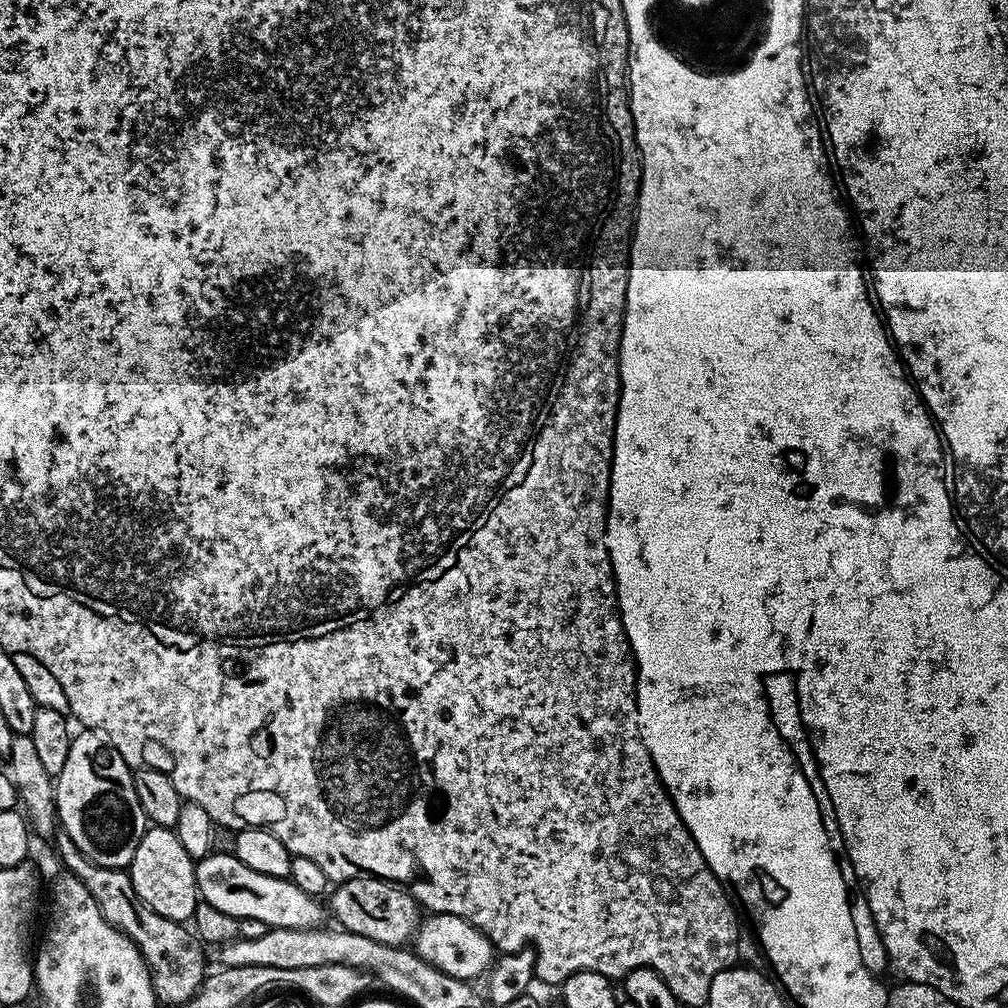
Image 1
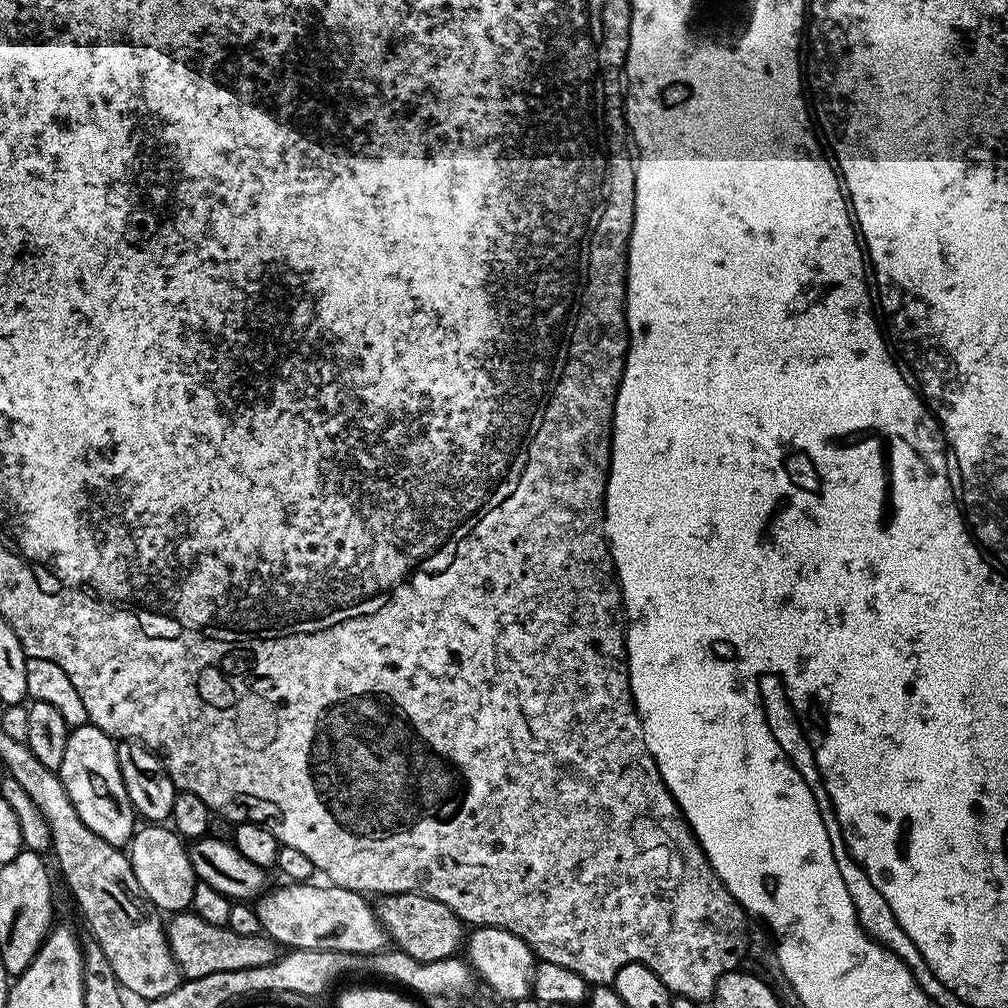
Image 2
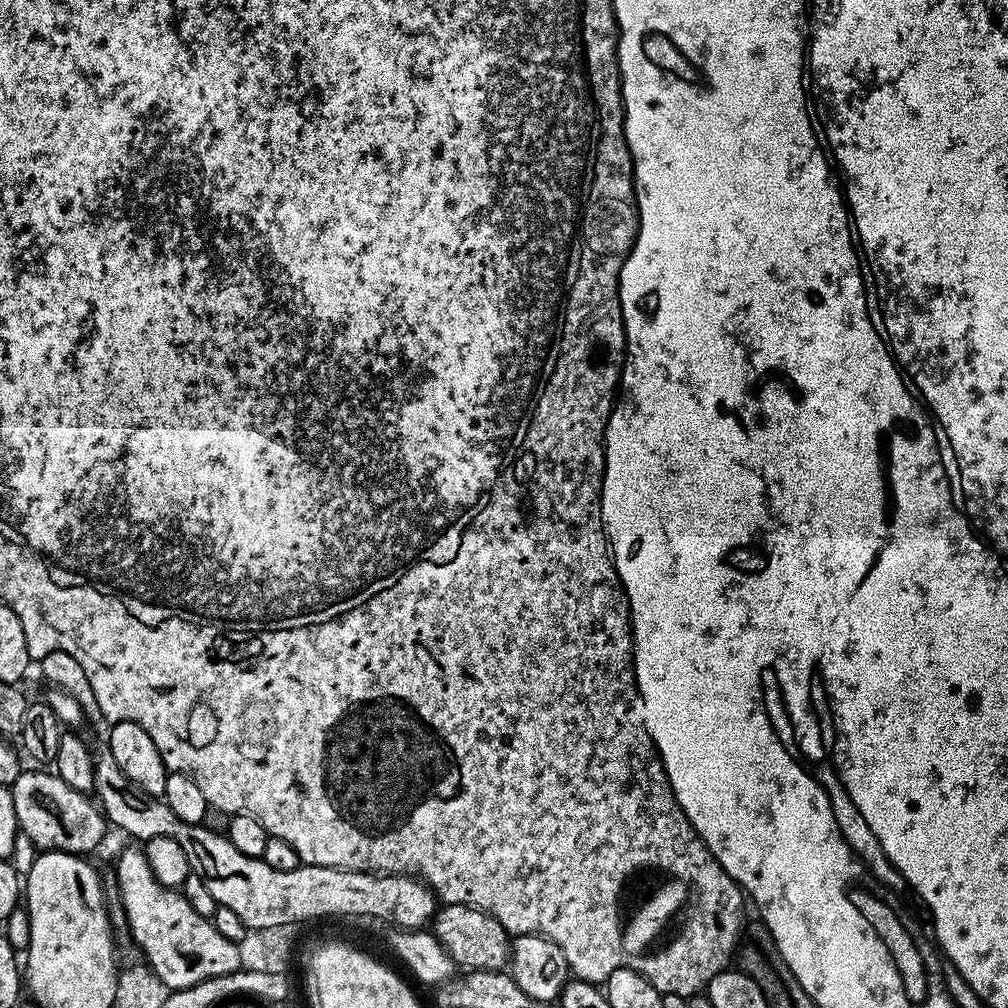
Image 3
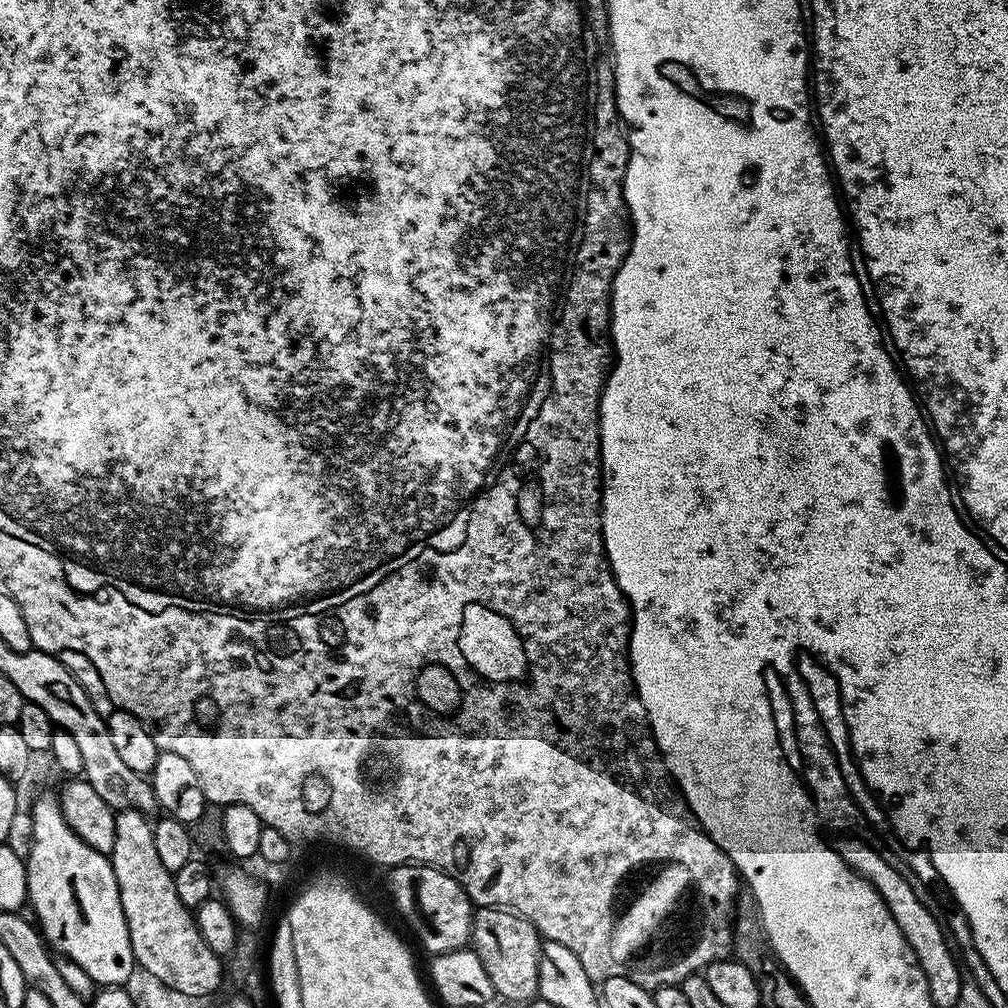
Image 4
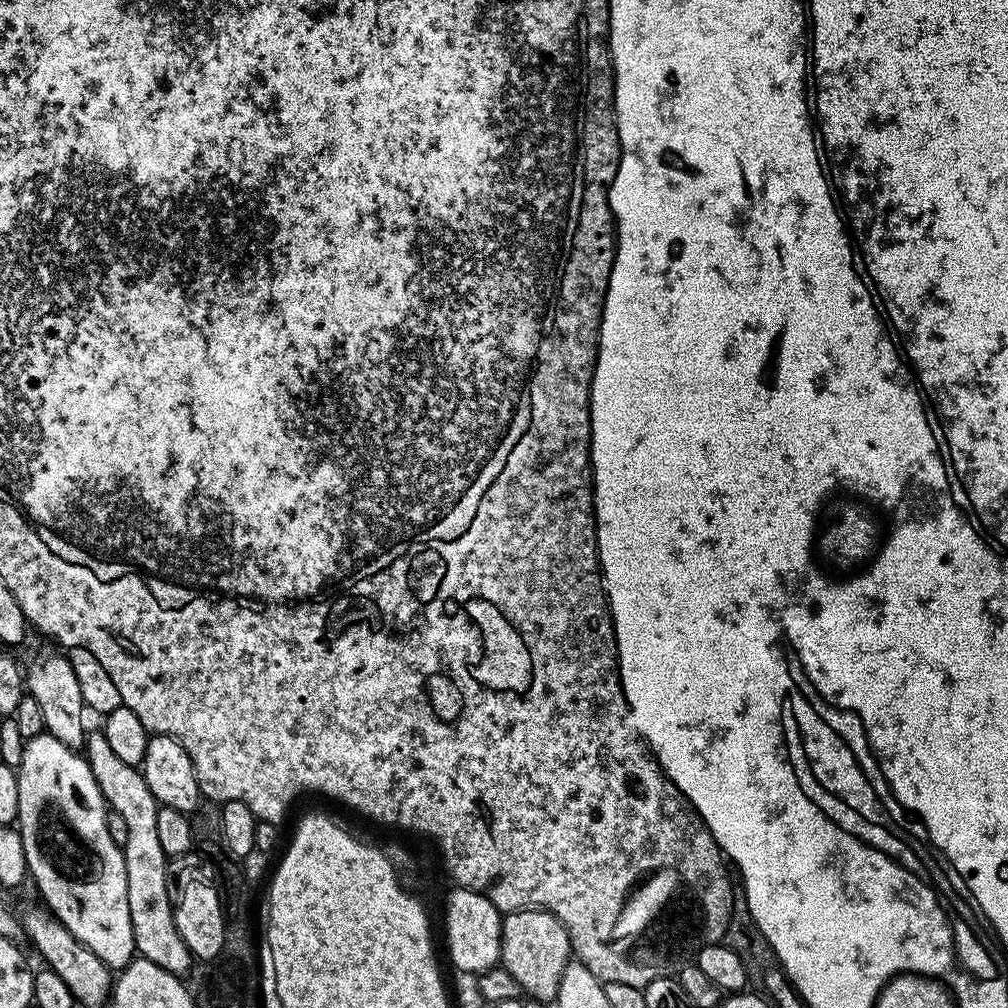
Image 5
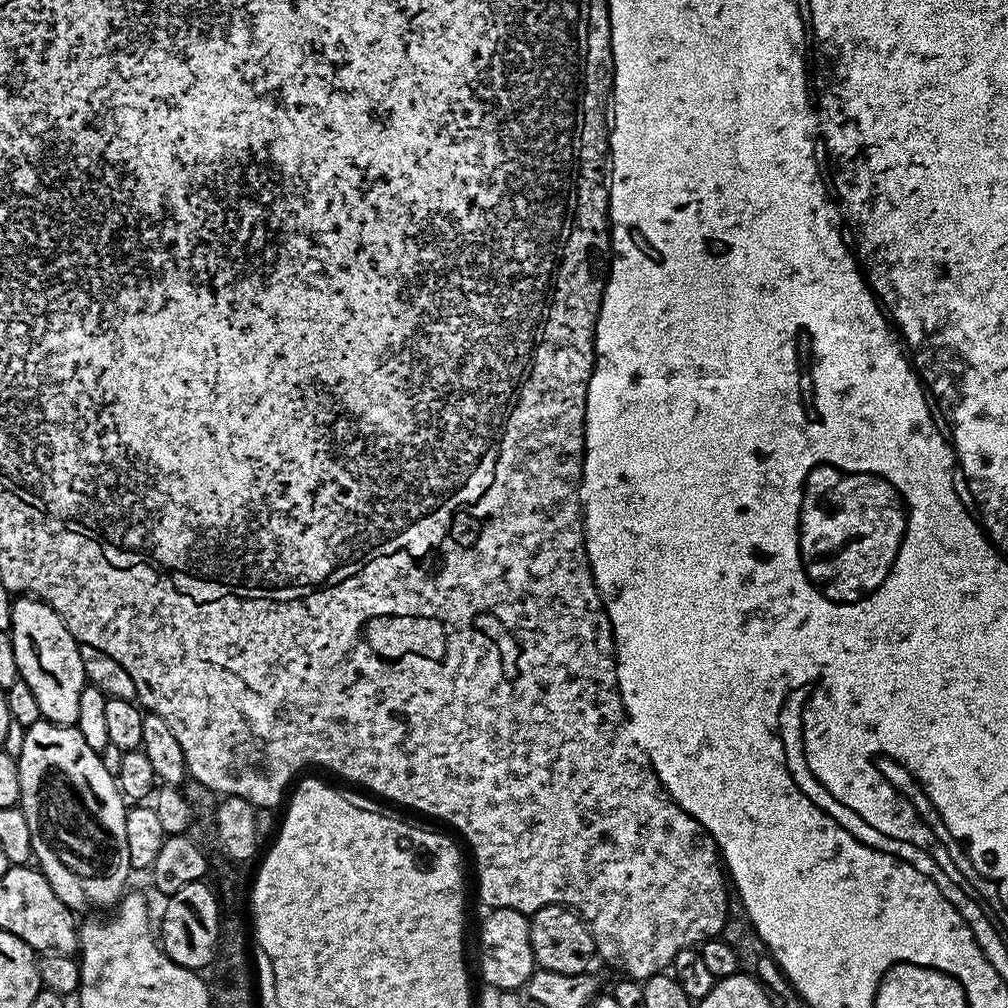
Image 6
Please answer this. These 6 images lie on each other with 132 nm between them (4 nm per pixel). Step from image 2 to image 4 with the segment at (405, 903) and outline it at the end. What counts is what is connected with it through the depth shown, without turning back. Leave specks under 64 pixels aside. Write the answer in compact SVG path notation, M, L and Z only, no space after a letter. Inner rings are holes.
M477 907L472 914L472 938L470 941L472 951L482 958L482 967L486 974L490 974L490 982L494 982L494 990L502 1001L509 1000L512 1004L524 1004L537 999L540 987L538 986L538 966L540 965L540 950L542 937L534 925L526 917L518 916L507 908Z

